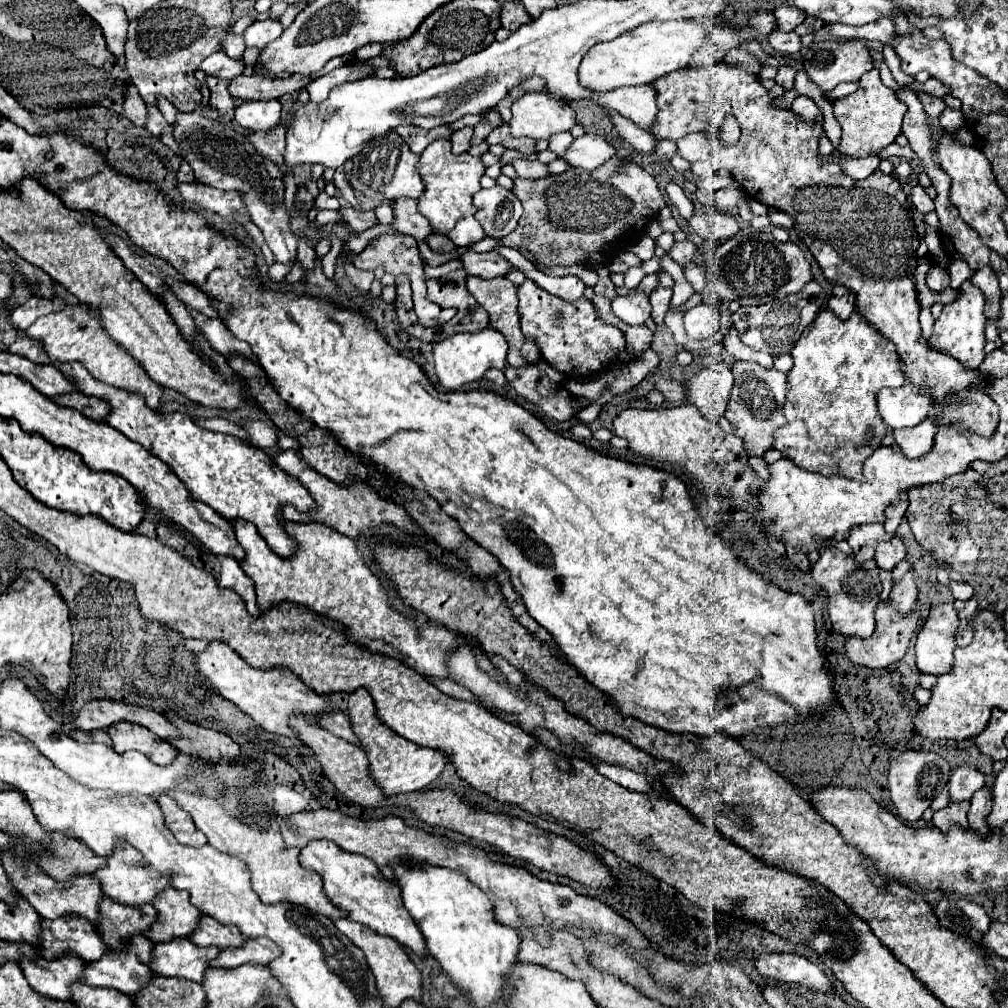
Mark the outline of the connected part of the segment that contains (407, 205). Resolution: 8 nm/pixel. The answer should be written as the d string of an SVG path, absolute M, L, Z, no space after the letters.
M407 198L395 200L393 210L395 210L395 222L391 224L391 228L399 230L401 234L413 236L415 240L425 240L429 234L433 234L433 228L429 226L429 222L425 222L425 216L419 214L415 200Z

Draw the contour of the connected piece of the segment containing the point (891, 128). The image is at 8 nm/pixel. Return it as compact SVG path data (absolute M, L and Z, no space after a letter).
M873 68L863 74L863 78L857 82L857 90L841 100L833 100L835 118L841 126L841 140L839 140L839 152L845 156L869 156L879 154L881 148L889 146L899 134L901 134L901 122L907 112L907 106L897 100L895 90L887 88L881 78L879 70Z

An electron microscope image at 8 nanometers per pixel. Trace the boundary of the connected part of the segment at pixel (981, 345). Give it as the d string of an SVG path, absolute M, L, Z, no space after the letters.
M965 282L961 286L959 298L955 302L947 304L943 308L941 316L935 320L933 334L929 338L929 346L957 358L965 368L977 370L985 358L985 344L987 344L983 306L985 306L985 298L983 298L981 290L977 290L977 286L973 286L971 282Z

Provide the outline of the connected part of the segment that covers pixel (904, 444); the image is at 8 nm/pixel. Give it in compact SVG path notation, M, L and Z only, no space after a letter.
M925 418L925 422L921 422L921 426L897 430L895 440L909 458L919 458L931 450L935 434L937 434L935 422L931 418Z

